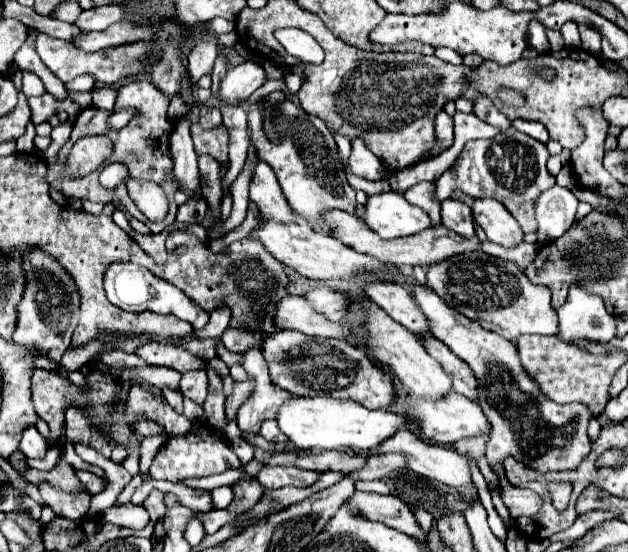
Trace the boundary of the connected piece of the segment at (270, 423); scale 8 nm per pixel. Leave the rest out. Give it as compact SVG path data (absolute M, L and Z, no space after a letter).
M265 420L265 422L261 424L261 434L263 434L265 440L275 442L275 444L283 444L283 442L287 442L285 434L277 428L277 422L275 422L275 420Z

